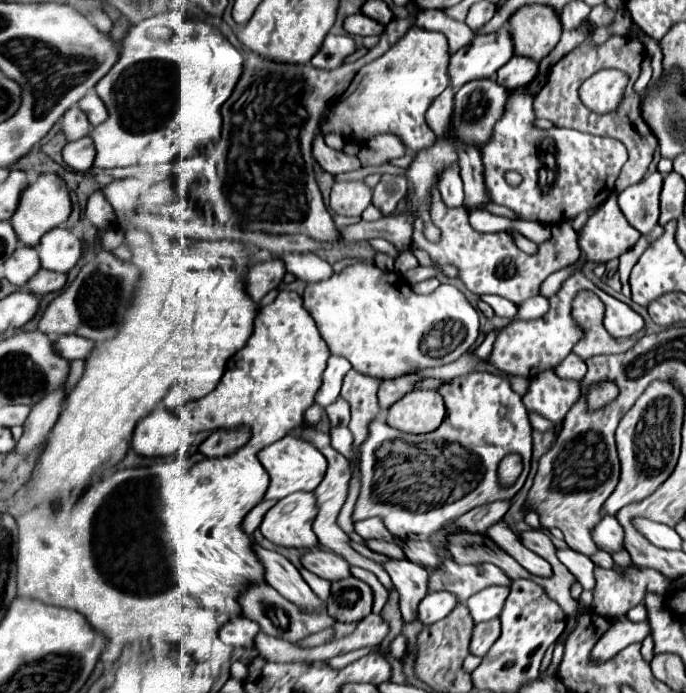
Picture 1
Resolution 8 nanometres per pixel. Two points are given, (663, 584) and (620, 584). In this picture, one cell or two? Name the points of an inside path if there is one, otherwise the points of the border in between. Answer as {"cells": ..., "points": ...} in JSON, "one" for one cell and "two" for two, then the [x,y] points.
{"cells":"one","points":[[635,575],[626,580]]}

